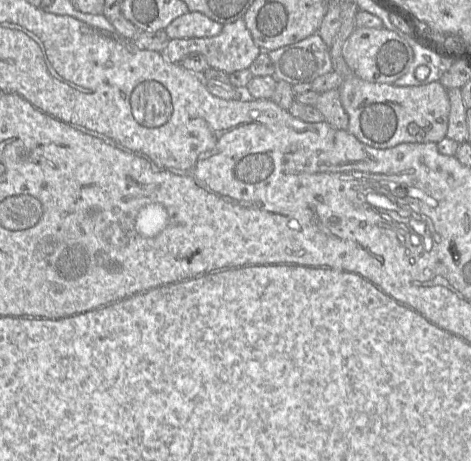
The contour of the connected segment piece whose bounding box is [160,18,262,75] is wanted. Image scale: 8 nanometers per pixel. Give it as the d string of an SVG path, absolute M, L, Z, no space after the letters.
M244 18L236 22L223 25L217 36L207 38L171 39L166 48L160 52L174 64L179 64L191 53L202 54L210 68L220 70L230 75L236 71L248 69L254 60L260 55L261 49L254 43L252 35L246 27Z

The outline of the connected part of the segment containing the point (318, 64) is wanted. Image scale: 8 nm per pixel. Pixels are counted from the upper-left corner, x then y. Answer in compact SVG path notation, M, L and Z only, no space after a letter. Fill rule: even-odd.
M318 33L268 54L274 65L273 76L292 86L312 83L333 71L330 49Z

